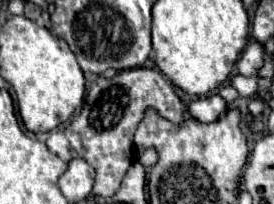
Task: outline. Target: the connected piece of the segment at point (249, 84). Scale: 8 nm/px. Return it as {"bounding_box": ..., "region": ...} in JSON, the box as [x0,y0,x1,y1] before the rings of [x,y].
{"bounding_box":[231,74,257,98],"region":[[[237,74],[231,78],[231,86],[239,92],[239,96],[249,98],[249,96],[253,96],[253,92],[257,92],[257,76],[247,78],[247,76]]]}

